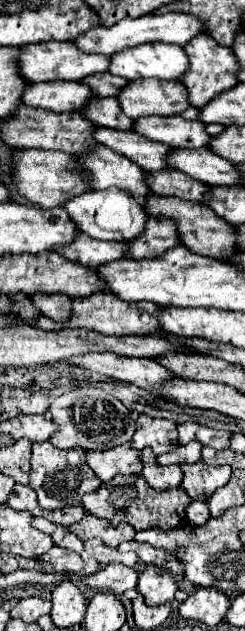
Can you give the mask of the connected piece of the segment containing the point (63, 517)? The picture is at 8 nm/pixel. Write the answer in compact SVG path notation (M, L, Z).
M64 507L64 509L56 509L56 511L52 513L54 523L60 523L60 525L64 525L64 527L68 527L68 525L72 525L72 523L78 523L84 515L86 515L86 513L84 513L82 507Z

